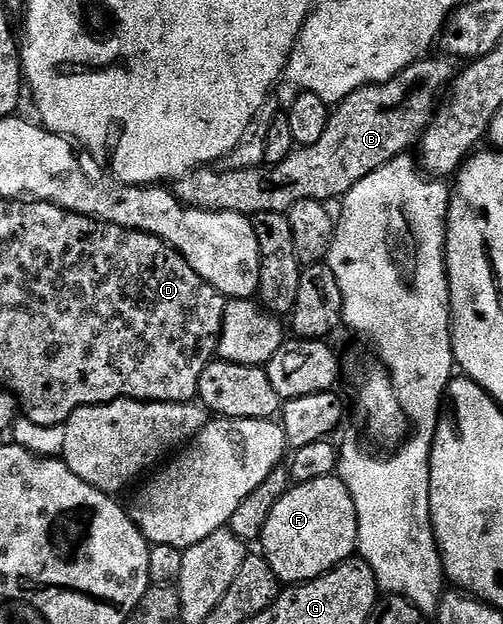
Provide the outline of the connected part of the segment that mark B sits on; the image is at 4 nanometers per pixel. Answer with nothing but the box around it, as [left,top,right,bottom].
[172,54,456,218]

